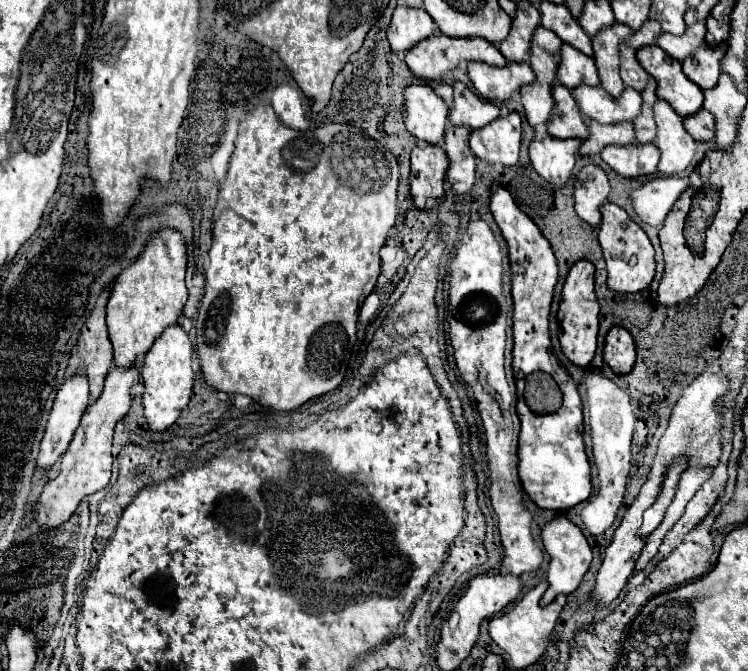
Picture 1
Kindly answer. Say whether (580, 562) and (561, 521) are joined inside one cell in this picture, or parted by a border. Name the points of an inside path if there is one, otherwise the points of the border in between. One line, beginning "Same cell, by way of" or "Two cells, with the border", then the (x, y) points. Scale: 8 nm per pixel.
Same cell, by way of (564, 556), (553, 542)

